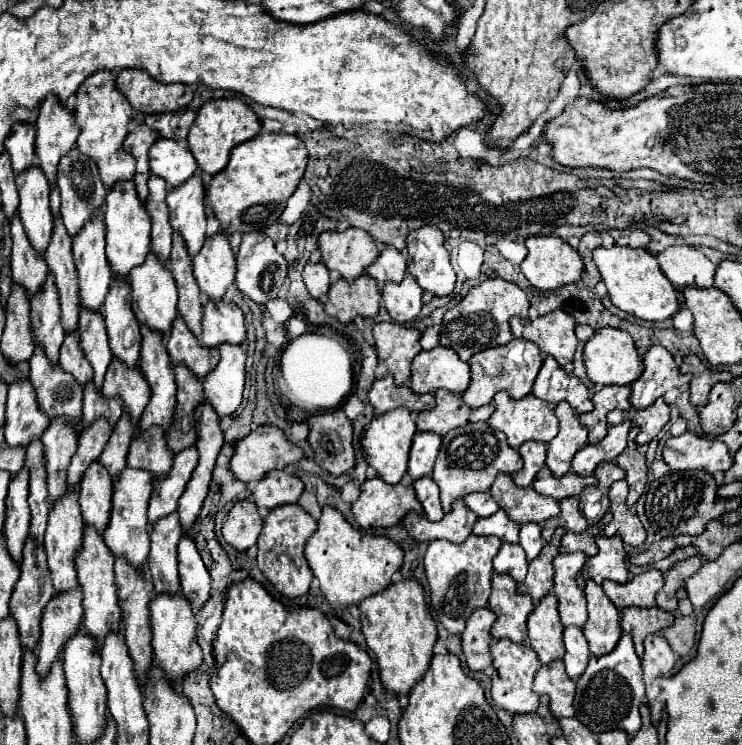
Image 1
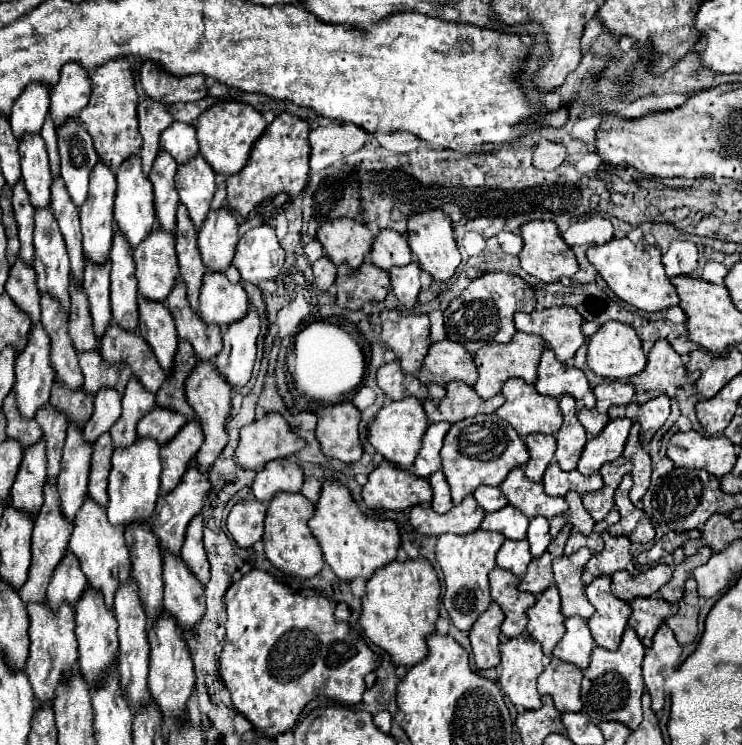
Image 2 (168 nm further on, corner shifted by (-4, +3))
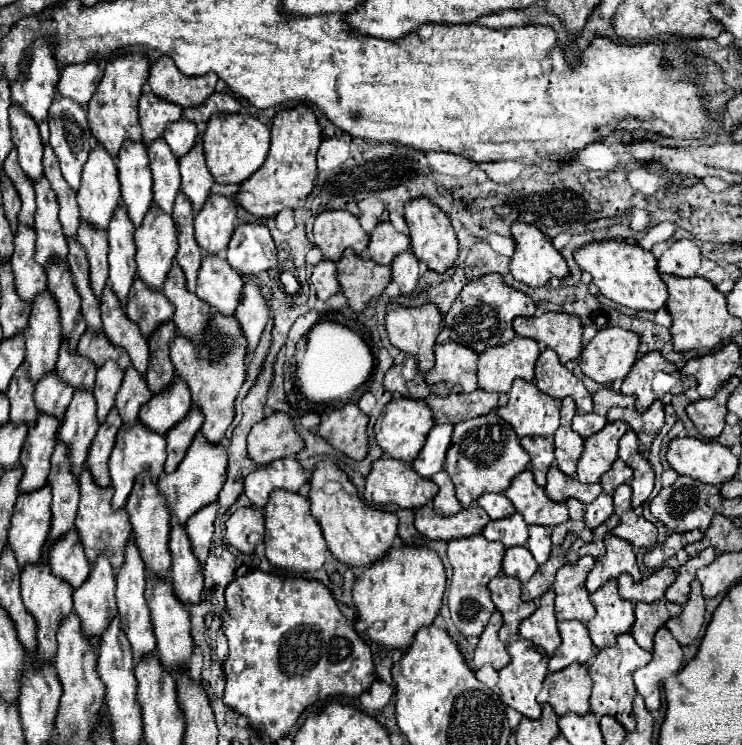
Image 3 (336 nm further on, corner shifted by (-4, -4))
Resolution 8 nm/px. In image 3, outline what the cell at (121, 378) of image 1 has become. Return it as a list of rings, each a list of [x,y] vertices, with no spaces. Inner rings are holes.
[[[106,284],[104,292],[100,296],[100,310],[102,310],[102,326],[104,326],[108,340],[114,346],[126,348],[130,354],[132,366],[138,368],[140,374],[146,374],[148,358],[150,358],[148,342],[140,334],[138,326],[128,320],[124,308],[122,308],[120,300],[116,298],[116,294],[112,292],[110,284]]]

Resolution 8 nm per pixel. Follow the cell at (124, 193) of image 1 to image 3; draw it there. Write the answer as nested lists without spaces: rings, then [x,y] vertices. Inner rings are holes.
[[[126,140],[118,152],[118,178],[122,204],[134,226],[140,226],[152,204],[152,174],[142,142]]]

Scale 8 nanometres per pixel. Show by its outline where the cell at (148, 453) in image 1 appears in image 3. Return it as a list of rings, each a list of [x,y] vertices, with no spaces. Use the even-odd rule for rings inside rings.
[[[176,376],[174,388],[170,388],[170,392],[162,392],[162,396],[152,396],[150,402],[146,402],[140,408],[138,418],[150,430],[164,434],[166,430],[170,430],[174,424],[178,424],[188,414],[190,404],[192,404],[190,390]]]

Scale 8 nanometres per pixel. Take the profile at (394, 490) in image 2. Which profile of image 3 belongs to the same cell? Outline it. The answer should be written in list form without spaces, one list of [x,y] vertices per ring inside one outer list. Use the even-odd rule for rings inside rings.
[[[378,458],[372,464],[372,472],[366,478],[366,490],[364,498],[368,504],[382,506],[382,504],[398,504],[400,508],[420,508],[426,506],[438,492],[438,486],[432,480],[426,480],[418,476],[412,470],[412,464],[404,460],[394,460],[394,458]]]

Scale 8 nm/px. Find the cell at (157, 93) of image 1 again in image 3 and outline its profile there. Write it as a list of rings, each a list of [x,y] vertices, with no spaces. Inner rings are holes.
[[[162,56],[150,70],[150,88],[156,96],[174,102],[182,108],[192,108],[214,94],[218,76],[214,72],[206,76],[184,76],[170,56]]]

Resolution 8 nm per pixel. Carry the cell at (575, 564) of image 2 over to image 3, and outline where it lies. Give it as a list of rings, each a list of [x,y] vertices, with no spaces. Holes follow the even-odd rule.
[[[582,556],[578,562],[566,564],[558,570],[552,586],[556,592],[558,620],[578,620],[586,624],[596,614],[596,608],[584,588],[584,580],[594,568],[594,562],[596,560],[592,556]]]

